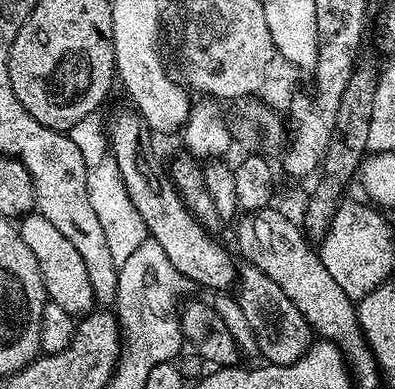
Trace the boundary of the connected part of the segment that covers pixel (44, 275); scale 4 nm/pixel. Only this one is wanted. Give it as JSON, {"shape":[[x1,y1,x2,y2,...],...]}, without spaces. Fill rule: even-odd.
{"shape":[[32,211,18,222,17,228,21,239,25,239,25,247,33,251,33,259,41,267,41,279,47,288,48,298,56,301,65,311,72,315,86,315,96,308,93,287,89,283,89,271,85,271,85,263,81,263,81,255,73,248,73,243,38,213]]}

